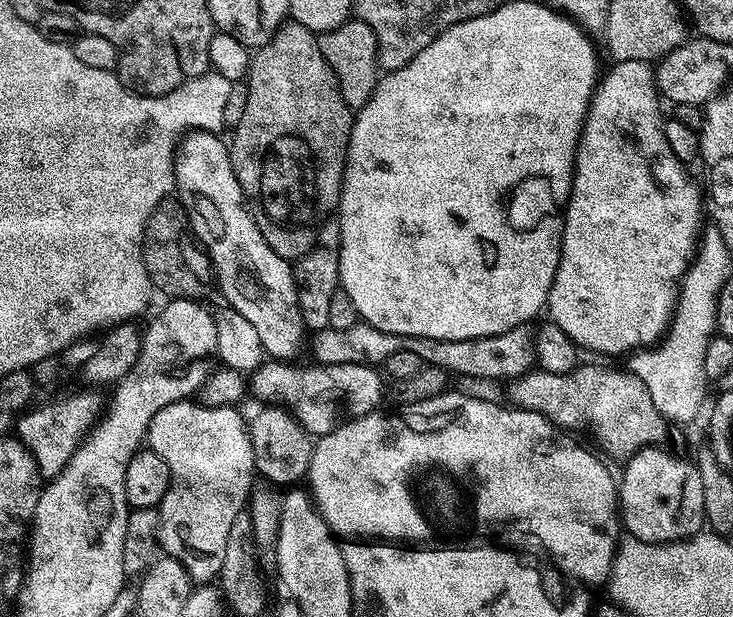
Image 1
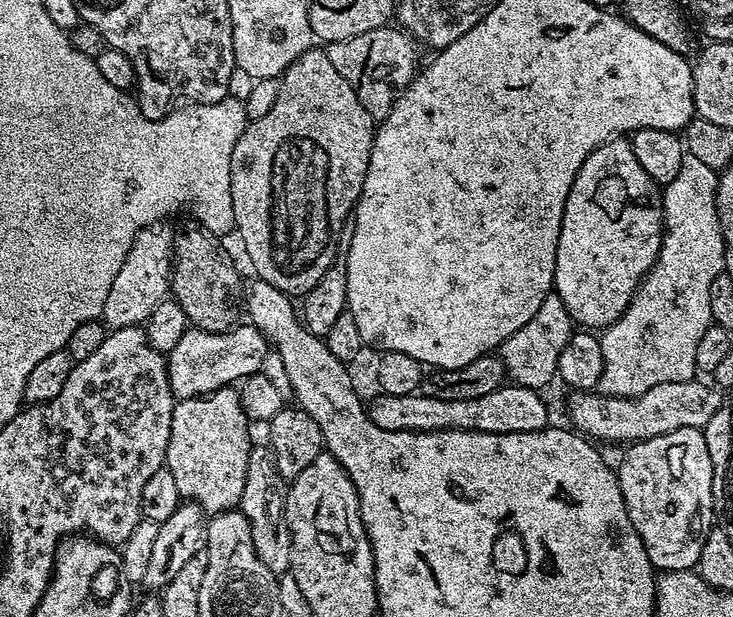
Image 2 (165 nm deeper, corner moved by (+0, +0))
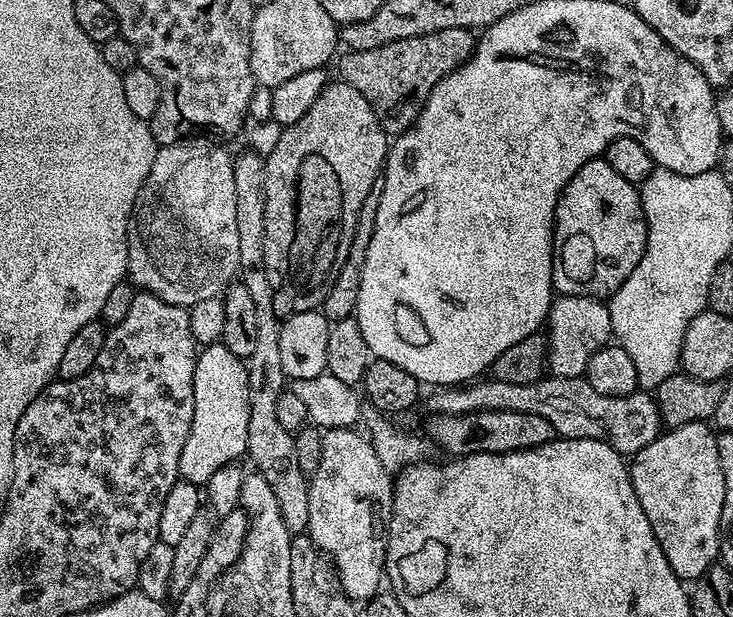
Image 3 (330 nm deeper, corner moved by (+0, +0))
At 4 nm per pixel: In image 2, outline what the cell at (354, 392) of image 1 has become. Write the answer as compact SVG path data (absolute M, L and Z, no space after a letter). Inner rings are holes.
M502 386L482 398L466 398L465 400L443 400L419 394L410 396L380 394L377 395L378 398L373 404L367 405L366 411L374 422L374 426L382 426L382 430L432 432L443 428L457 428L490 434L526 433L549 427L548 408L540 396L543 395L537 389L519 386Z

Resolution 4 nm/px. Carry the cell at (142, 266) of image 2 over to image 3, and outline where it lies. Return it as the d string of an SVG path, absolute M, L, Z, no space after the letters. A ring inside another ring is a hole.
M184 138L177 143L157 147L156 157L150 166L150 174L146 174L146 178L136 195L136 202L132 205L132 214L128 217L127 279L137 289L152 292L166 302L181 306L191 306L211 296L220 296L225 291L226 286L231 285L237 279L240 270L240 255L238 254L238 198L234 190L233 157L231 155L228 156L226 149L219 148L218 145L211 144L208 140L192 139L196 138Z

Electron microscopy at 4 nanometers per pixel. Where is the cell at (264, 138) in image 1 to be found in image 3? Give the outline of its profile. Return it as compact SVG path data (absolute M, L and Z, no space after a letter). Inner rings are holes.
M328 82L306 114L281 131L278 142L266 153L264 162L264 272L273 285L320 283L323 285L333 275L342 249L346 242L351 241L352 234L356 231L356 219L360 216L360 208L366 202L366 198L373 195L374 189L381 179L389 147L390 137L378 122L374 110L370 110L370 102L366 102L366 98L362 98L362 94L358 94L358 90L354 90L354 86L343 82L337 82L337 84Z

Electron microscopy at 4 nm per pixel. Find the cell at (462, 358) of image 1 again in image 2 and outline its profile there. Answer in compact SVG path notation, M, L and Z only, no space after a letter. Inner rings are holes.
M549 294L542 306L538 306L538 314L534 314L534 318L530 318L522 330L514 330L514 334L510 334L510 338L503 340L499 346L498 355L504 364L507 379L521 388L544 390L556 376L558 354L572 337L573 331L574 325L566 306L562 306L562 298Z

